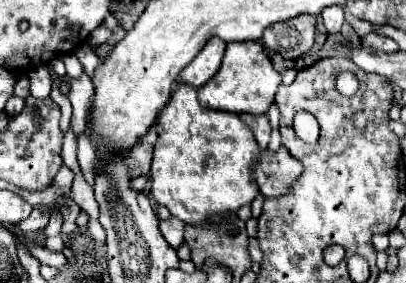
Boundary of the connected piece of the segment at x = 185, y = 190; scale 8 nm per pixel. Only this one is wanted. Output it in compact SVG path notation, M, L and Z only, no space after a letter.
M176 83L170 103L158 115L154 159L150 169L152 197L184 223L198 225L212 213L238 211L258 195L252 167L260 155L248 125L228 111L212 111L200 105L198 89Z

